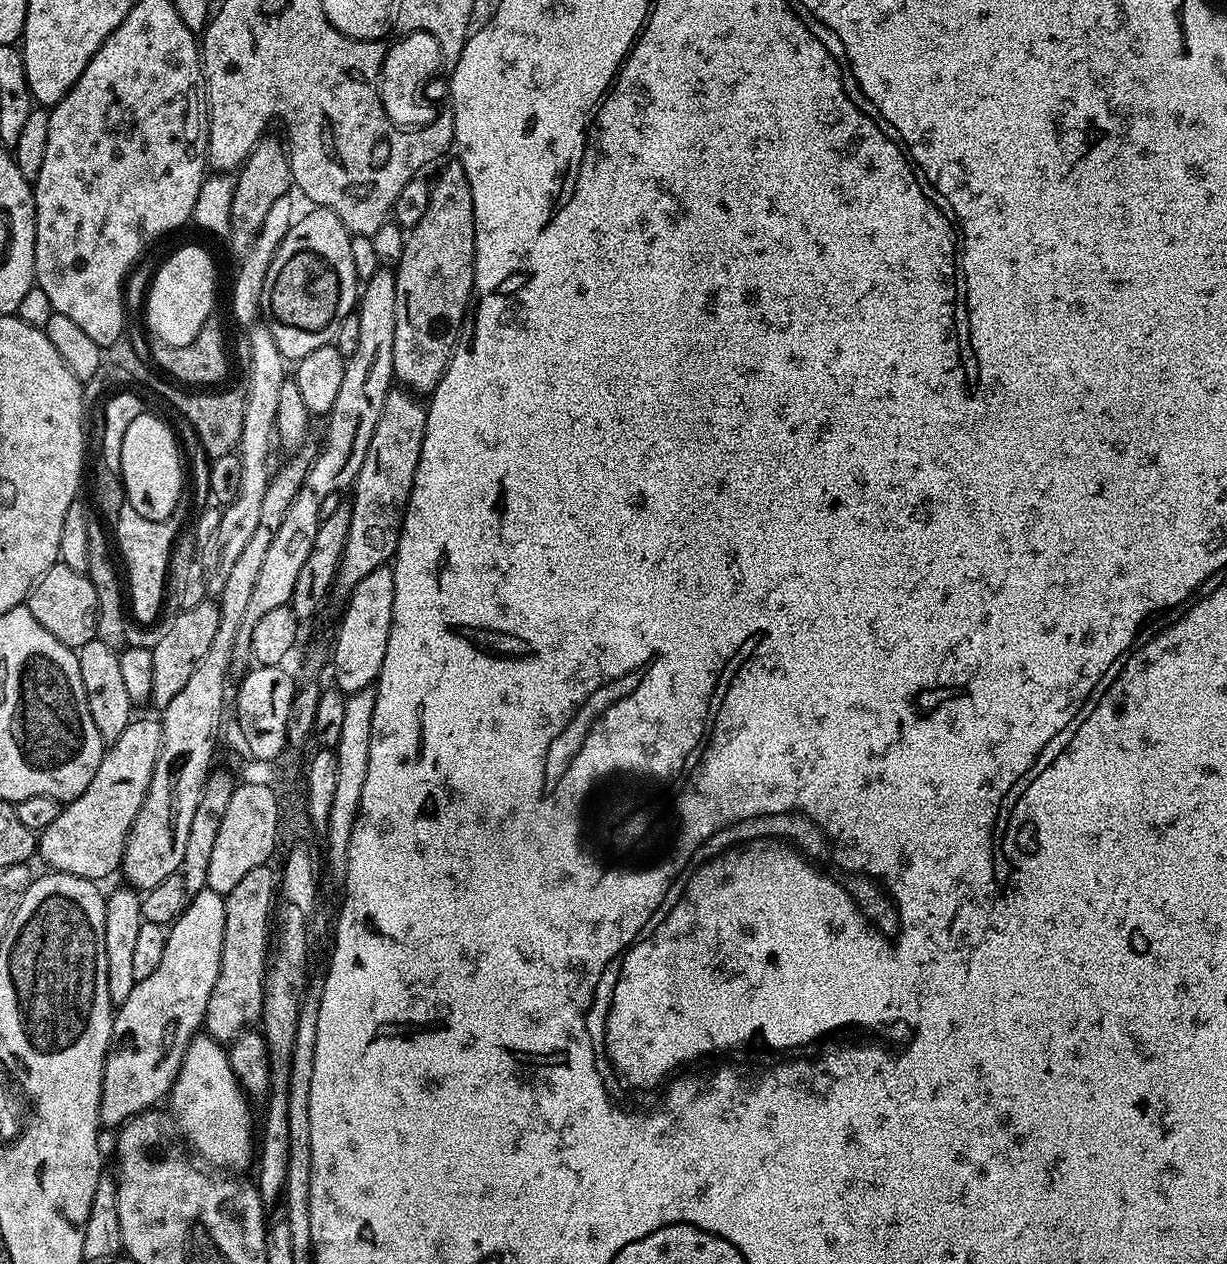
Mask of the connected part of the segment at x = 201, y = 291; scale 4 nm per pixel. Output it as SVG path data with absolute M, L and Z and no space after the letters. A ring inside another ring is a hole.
M188 244L177 252L172 252L155 269L146 293L146 309L148 308L148 328L156 335L155 339L166 346L186 346L186 342L194 342L198 338L198 330L213 315L212 307L216 304L216 264L212 256L204 248L196 244Z

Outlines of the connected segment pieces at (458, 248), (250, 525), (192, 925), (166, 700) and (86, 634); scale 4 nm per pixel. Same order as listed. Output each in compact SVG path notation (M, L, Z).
M452 158L452 161L441 170L432 184L432 193L428 196L428 205L420 216L420 221L408 232L404 241L404 252L401 254L398 263L394 268L396 274L396 321L394 322L394 370L393 377L403 387L413 394L431 394L438 386L438 382L444 377L444 371L448 369L448 363L452 360L452 354L460 339L461 331L466 323L466 317L470 312L470 301L474 296L474 285L476 282L476 231L474 230L474 198L470 194L470 182L466 178L466 170L459 162L459 159Z
M257 322L253 324L248 336L248 392L244 402L244 421L242 422L242 434L238 445L238 455L242 462L242 482L238 482L238 494L221 511L218 530L212 532L208 539L208 545L204 548L204 586L209 593L218 594L222 586L226 586L226 577L234 566L236 559L242 555L242 549L246 542L254 534L258 527L258 517L262 510L262 498L266 498L266 486L270 479L270 468L268 472L268 455L274 448L274 433L276 430L276 415L278 414L278 398L281 395L281 387L286 379L284 367L286 361L278 350L278 342L274 342L274 334L270 334L267 323Z
M204 888L191 897L184 913L167 929L166 950L154 969L154 974L145 980L137 980L130 998L122 1002L112 1017L112 1037L104 1059L102 1098L100 1099L100 1122L105 1129L119 1129L130 1117L157 1107L160 1099L171 1093L178 1078L178 1070L184 1061L188 1043L201 1031L206 1014L206 1002L210 1002L210 990L218 982L218 970L222 962L222 934L226 934L226 906L224 896Z
M205 598L198 606L190 606L175 613L176 617L168 624L168 629L151 645L154 658L154 686L152 687L151 707L163 710L170 706L174 694L179 694L190 674L198 666L198 661L210 650L210 642L214 642L214 634L218 634L220 621L220 605L215 599Z
M59 562L52 564L28 593L26 607L42 626L46 626L46 630L50 630L50 634L54 634L54 638L58 638L58 642L68 648L79 650L86 646L86 642L96 639L100 613L96 587L85 573L70 570L70 566Z

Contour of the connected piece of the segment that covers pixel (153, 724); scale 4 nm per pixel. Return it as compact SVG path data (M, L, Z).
M140 718L133 719L132 723L126 726L126 730L122 730L122 738L118 738L118 742L114 742L105 751L102 762L98 766L98 770L94 774L94 778L90 778L90 786L86 786L86 790L82 790L82 794L78 798L67 801L61 807L58 818L54 818L54 822L50 822L50 826L46 826L44 832L39 833L38 836L38 856L39 859L44 859L48 863L47 867L54 872L65 872L66 874L74 874L78 878L86 878L87 880L95 880L97 882L104 882L104 879L111 874L112 871L119 869L124 862L124 847L126 846L126 838L132 829L134 818L138 818L138 810L142 810L142 802L146 798L146 790L150 786L150 778L154 774L154 766L158 758L158 750L160 749L160 720L140 720Z

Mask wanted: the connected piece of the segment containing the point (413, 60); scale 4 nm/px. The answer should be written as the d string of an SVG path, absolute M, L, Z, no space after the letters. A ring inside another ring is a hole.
M409 32L393 39L387 45L384 64L378 77L380 105L386 110L388 121L397 128L415 130L434 123L438 118L432 95L436 92L436 79L445 67L442 46L429 32Z

